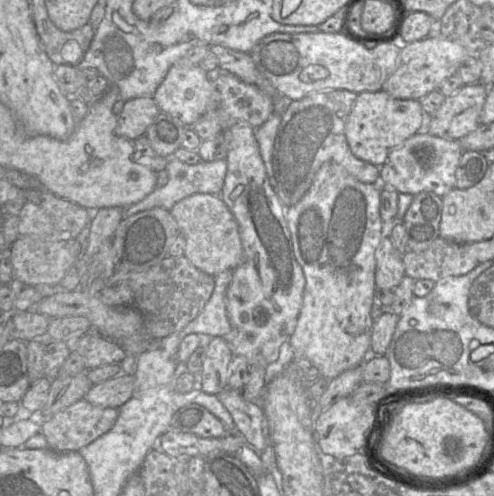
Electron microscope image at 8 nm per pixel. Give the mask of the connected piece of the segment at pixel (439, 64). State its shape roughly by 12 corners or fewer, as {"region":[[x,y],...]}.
{"region":[[439,37],[406,43],[382,90],[420,100],[469,52]]}

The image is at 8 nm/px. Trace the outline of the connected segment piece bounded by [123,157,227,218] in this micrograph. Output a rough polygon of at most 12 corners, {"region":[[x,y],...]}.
{"region":[[168,159],[167,183],[123,208],[123,218],[170,211],[193,194],[220,195],[225,159],[189,165]]}

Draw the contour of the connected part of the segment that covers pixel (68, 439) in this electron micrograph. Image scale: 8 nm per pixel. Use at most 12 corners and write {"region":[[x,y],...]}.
{"region":[[84,398],[41,420],[48,448],[75,452],[107,433],[116,408]]}

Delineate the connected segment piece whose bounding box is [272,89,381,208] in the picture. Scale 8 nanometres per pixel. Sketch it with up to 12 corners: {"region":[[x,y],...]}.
{"region":[[323,90],[286,103],[272,153],[284,208],[325,162],[362,183],[380,167],[345,137],[357,95]]}

